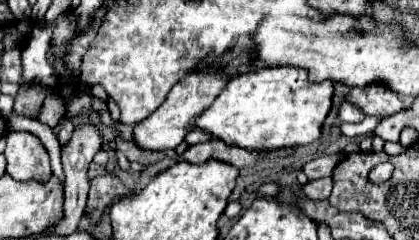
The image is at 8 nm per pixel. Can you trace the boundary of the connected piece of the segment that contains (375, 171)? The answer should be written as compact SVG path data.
M391 163L379 164L372 168L371 172L369 172L369 180L372 183L379 184L385 182L390 179L393 173L394 168L391 168Z

